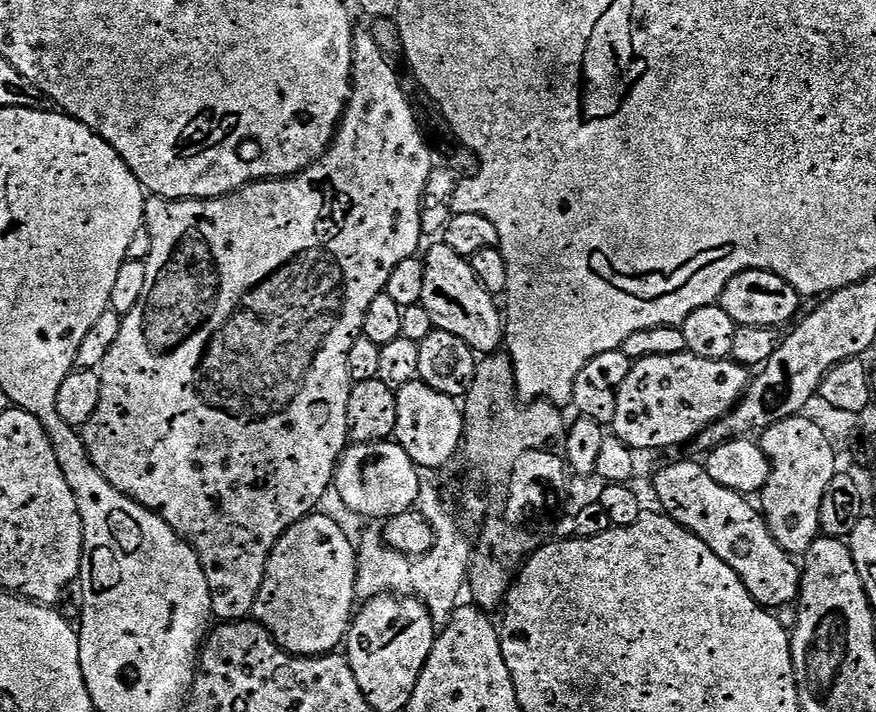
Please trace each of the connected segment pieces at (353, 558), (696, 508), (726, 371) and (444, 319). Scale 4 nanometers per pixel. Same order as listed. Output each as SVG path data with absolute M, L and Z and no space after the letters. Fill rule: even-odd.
M313 514L299 520L290 530L282 534L282 538L274 546L268 559L266 574L262 586L258 590L258 598L252 607L255 623L265 628L273 640L286 652L294 656L327 656L335 653L347 637L348 625L354 615L352 603L358 600L356 591L356 566L358 548L344 528L336 520L328 516Z
M690 460L658 469L652 488L656 491L657 502L664 507L661 508L663 515L706 542L706 546L738 574L742 586L746 586L760 607L777 610L799 597L801 565L792 561L795 560L793 553L780 549L757 505L753 501L751 504L747 495L714 482L703 463L694 464Z
M693 352L655 356L635 361L626 374L626 382L618 390L618 406L614 410L610 428L618 439L629 449L636 448L672 448L675 444L695 441L701 432L711 424L724 419L725 415L736 407L745 388L750 383L749 369L742 364L733 364L731 359L707 360L698 358Z
M443 242L429 250L423 257L424 281L420 303L430 314L433 329L462 338L477 354L491 354L501 347L506 336L506 324L502 312L496 309L497 301L485 290L478 278L474 278L471 263L465 257L454 254Z

